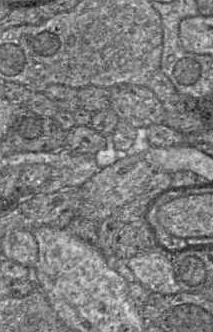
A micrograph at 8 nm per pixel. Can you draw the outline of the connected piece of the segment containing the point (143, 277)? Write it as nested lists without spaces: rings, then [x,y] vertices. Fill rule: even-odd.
[[[147,251],[135,255],[129,259],[128,267],[137,282],[152,293],[174,295],[181,292],[181,287],[174,275],[171,257],[164,251]]]

